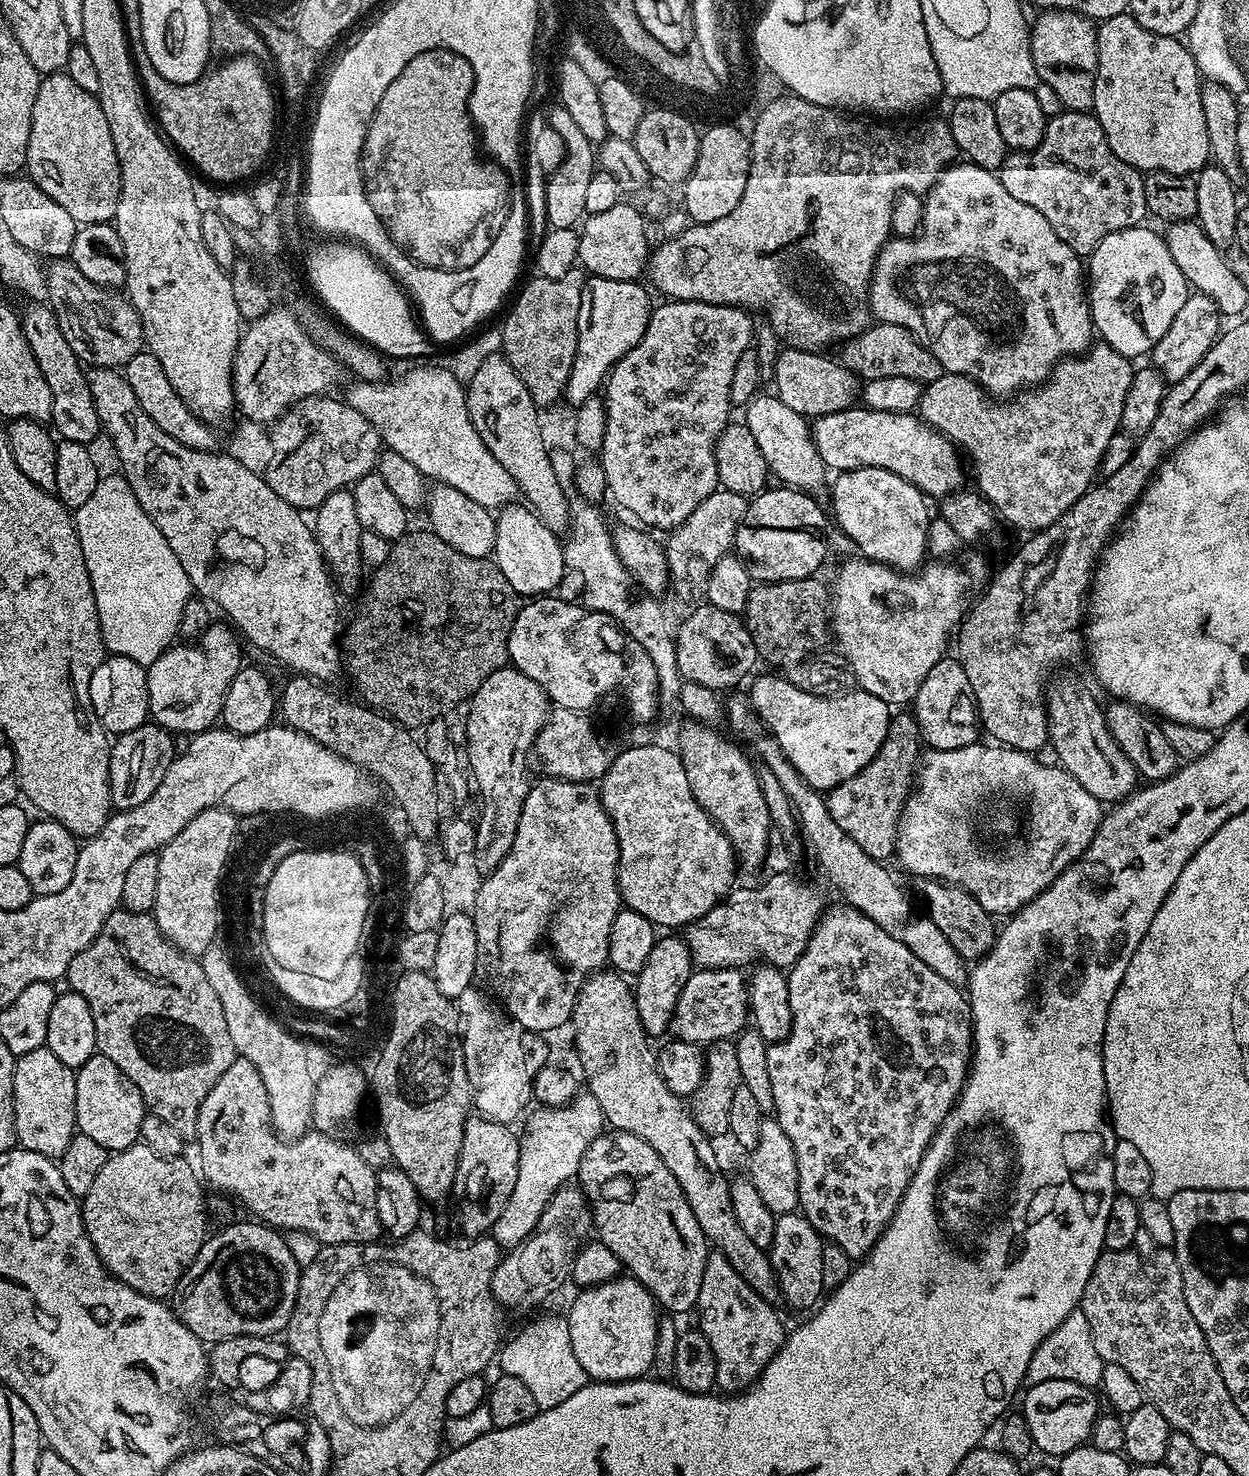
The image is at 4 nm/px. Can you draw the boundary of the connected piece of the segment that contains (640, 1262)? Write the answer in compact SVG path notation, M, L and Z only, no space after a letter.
M605 1130L601 1132L598 1138L594 1138L590 1150L582 1158L578 1180L581 1180L579 1183L582 1185L583 1191L590 1197L594 1228L597 1233L600 1231L599 1243L606 1245L610 1250L614 1250L614 1254L626 1269L627 1275L639 1282L652 1295L653 1300L661 1309L672 1314L688 1311L691 1313L698 1302L698 1290L702 1290L702 1270L706 1270L710 1245L702 1234L702 1226L698 1226L698 1218L694 1218L694 1210L690 1210L690 1202L686 1202L686 1194L682 1194L682 1186L678 1186L678 1178L674 1178L674 1174L670 1174L670 1170L666 1170L666 1162L662 1162L662 1158L658 1158L658 1154L654 1154L654 1146L642 1142L642 1138L638 1138L632 1132Z

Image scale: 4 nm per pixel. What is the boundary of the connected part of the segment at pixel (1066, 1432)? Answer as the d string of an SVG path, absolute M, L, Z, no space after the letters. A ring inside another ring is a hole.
M1044 1381L1031 1385L1023 1393L1022 1415L1026 1426L1030 1426L1032 1442L1037 1453L1059 1458L1075 1448L1085 1447L1092 1439L1092 1427L1096 1417L1101 1415L1102 1404L1091 1387L1070 1381Z

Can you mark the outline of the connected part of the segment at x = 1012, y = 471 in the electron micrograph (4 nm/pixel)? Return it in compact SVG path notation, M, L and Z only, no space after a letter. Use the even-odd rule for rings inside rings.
M1103 342L1093 343L1087 352L1082 352L1079 356L1068 356L1064 360L1059 360L1043 384L1035 388L1029 388L1011 398L990 396L981 388L977 380L971 380L962 374L945 372L944 375L938 377L934 382L930 382L921 391L918 415L931 428L938 430L947 440L952 441L961 453L967 456L968 452L969 457L967 456L967 459L970 461L971 471L972 468L976 471L977 485L975 484L975 487L981 496L985 496L992 503L992 507L996 509L1001 521L1009 520L1014 527L1021 528L1024 534L1040 532L1046 526L1058 522L1058 518L1062 518L1062 514L1066 514L1066 510L1070 510L1070 506L1074 506L1074 502L1078 502L1078 498L1082 498L1088 493L1088 489L1092 487L1101 471L1106 446L1110 446L1110 438L1114 438L1117 432L1121 431L1122 406L1126 406L1126 394L1130 390L1130 382L1134 371L1134 364L1131 364L1124 356L1127 355L1119 348L1111 348L1109 344Z

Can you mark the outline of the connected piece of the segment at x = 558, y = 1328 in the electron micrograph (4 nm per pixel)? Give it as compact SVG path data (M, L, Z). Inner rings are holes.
M544 1316L541 1320L532 1321L526 1328L522 1329L512 1341L505 1343L498 1353L499 1371L505 1376L513 1376L524 1382L531 1395L537 1402L540 1410L550 1406L558 1406L558 1402L566 1402L578 1390L582 1390L584 1384L589 1383L590 1377L586 1370L582 1370L578 1363L578 1357L574 1354L574 1346L570 1346L570 1330L567 1319L556 1316Z

